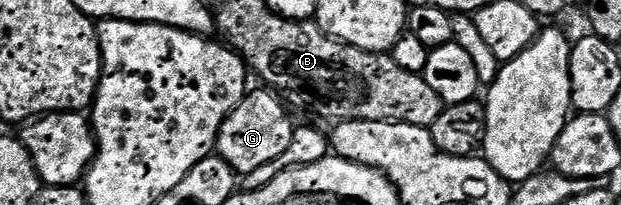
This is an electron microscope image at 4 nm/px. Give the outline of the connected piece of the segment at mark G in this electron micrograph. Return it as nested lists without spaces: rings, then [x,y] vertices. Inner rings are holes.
[[[252,90],[244,95],[237,109],[233,109],[231,116],[221,125],[215,142],[215,151],[239,177],[253,173],[253,169],[261,169],[261,165],[281,157],[281,153],[289,149],[289,141],[295,132],[293,122],[283,108],[284,100],[270,90],[262,90]]]

